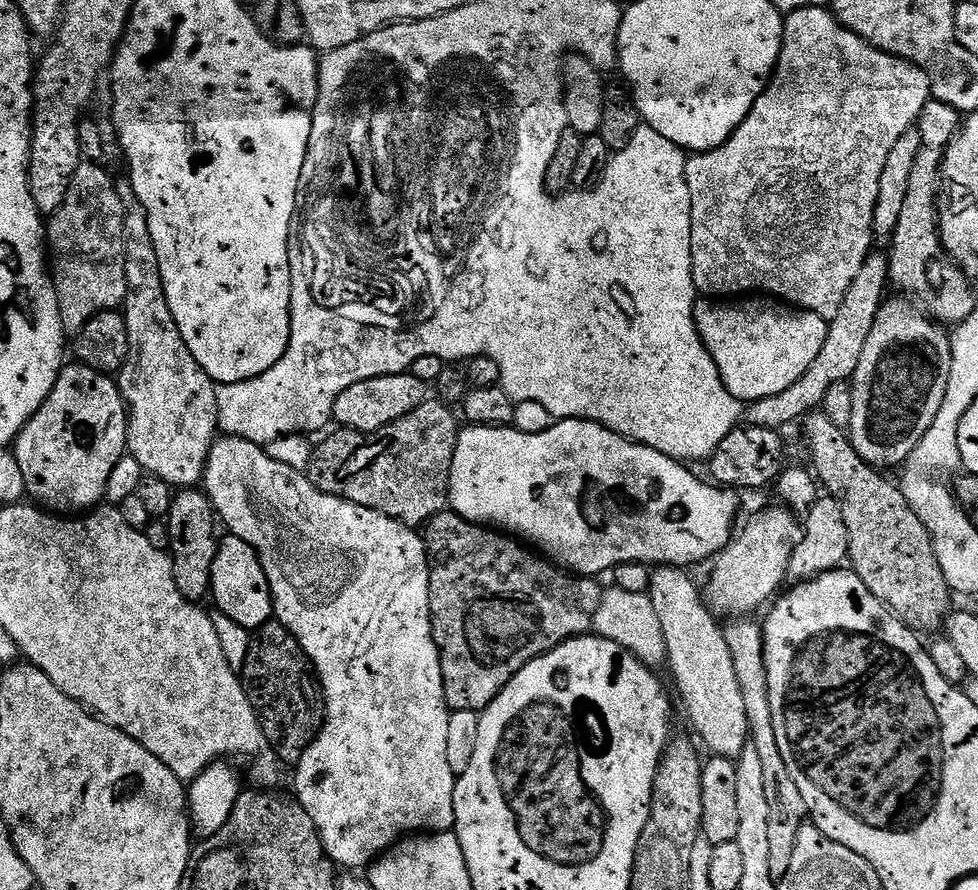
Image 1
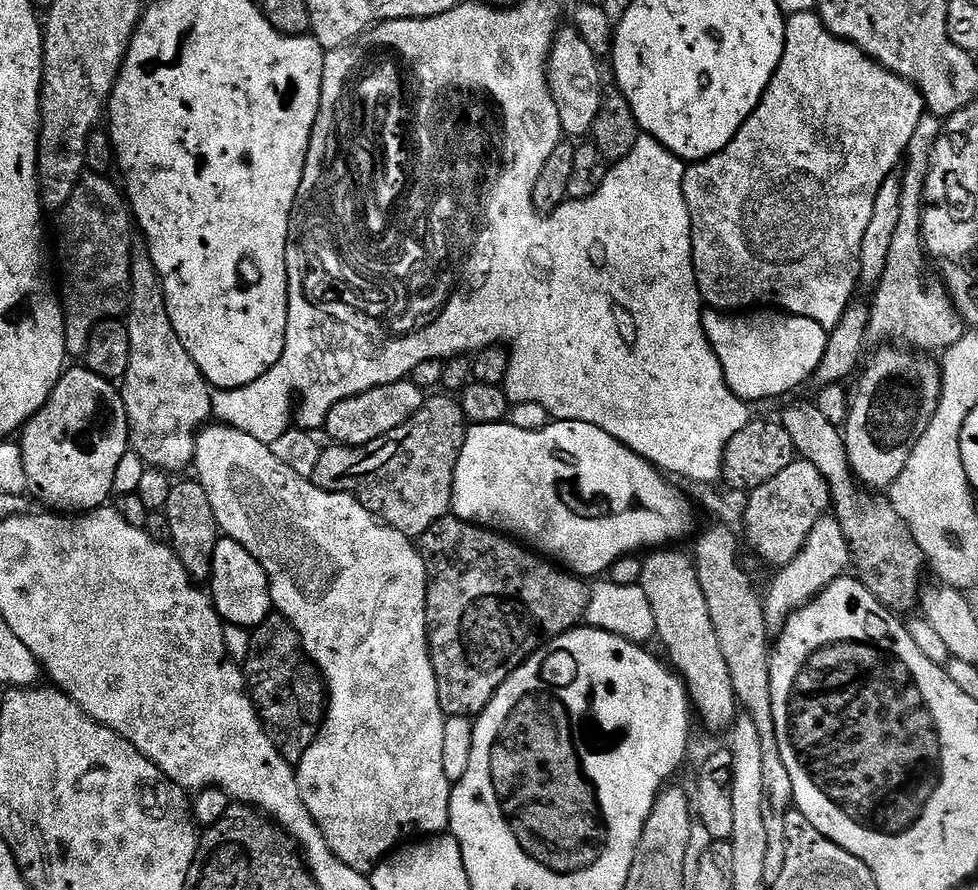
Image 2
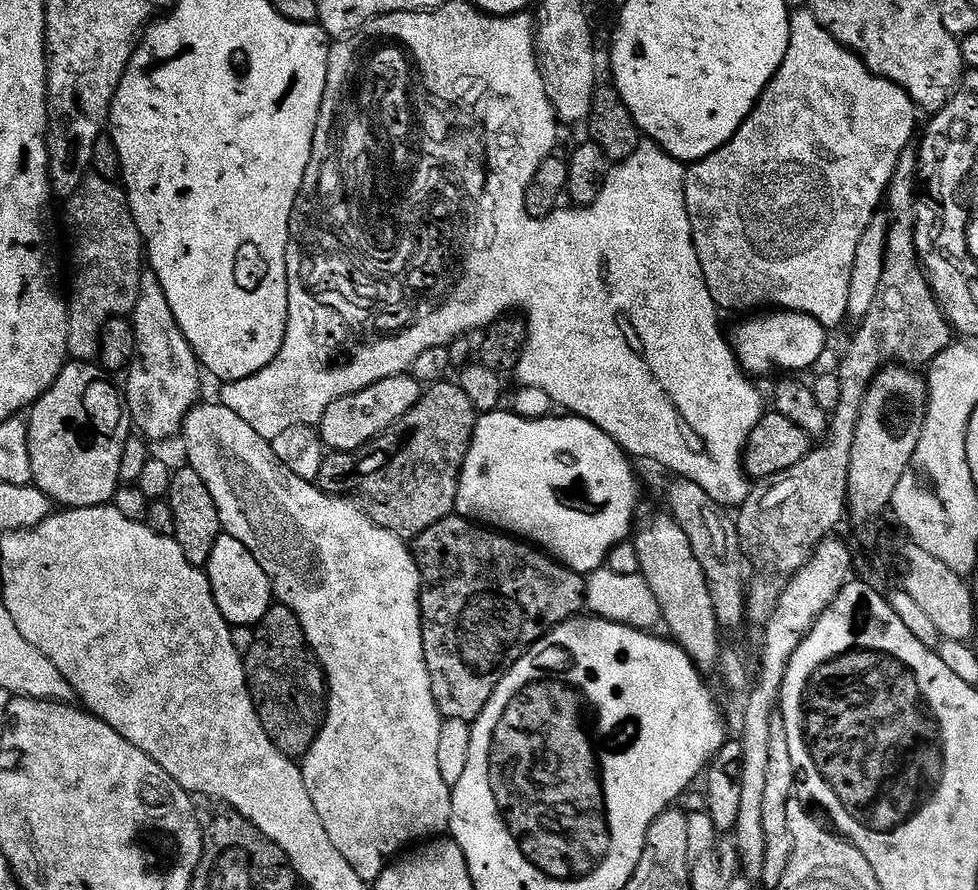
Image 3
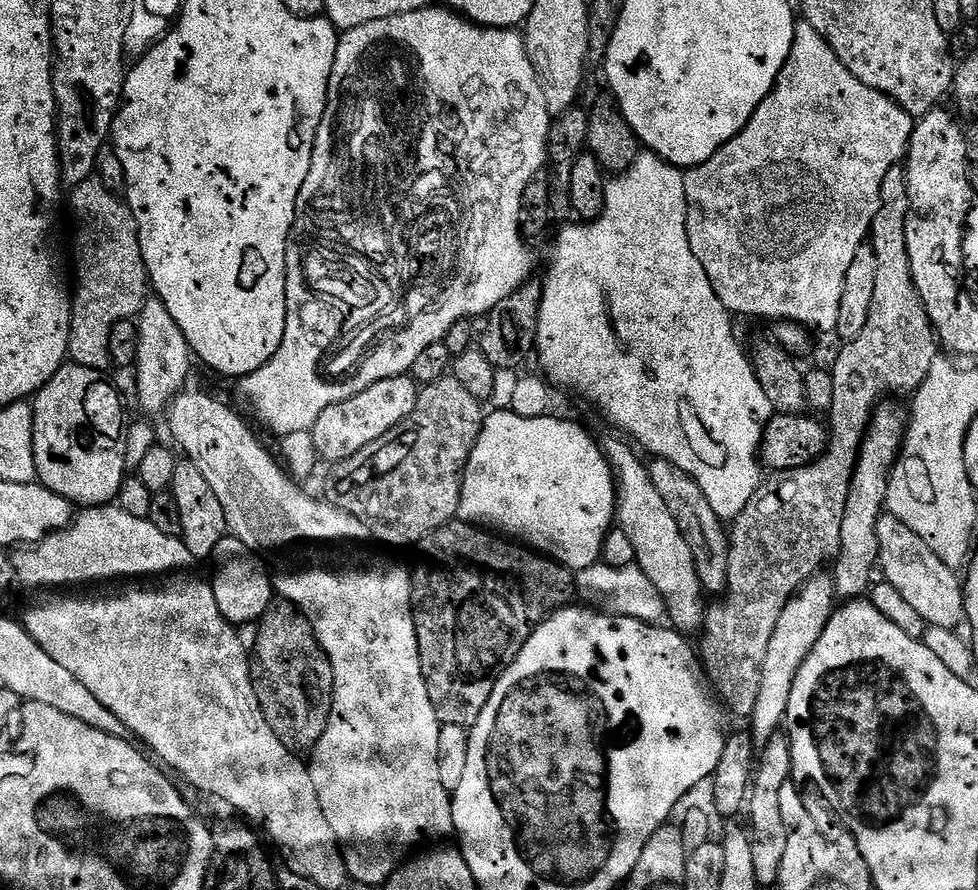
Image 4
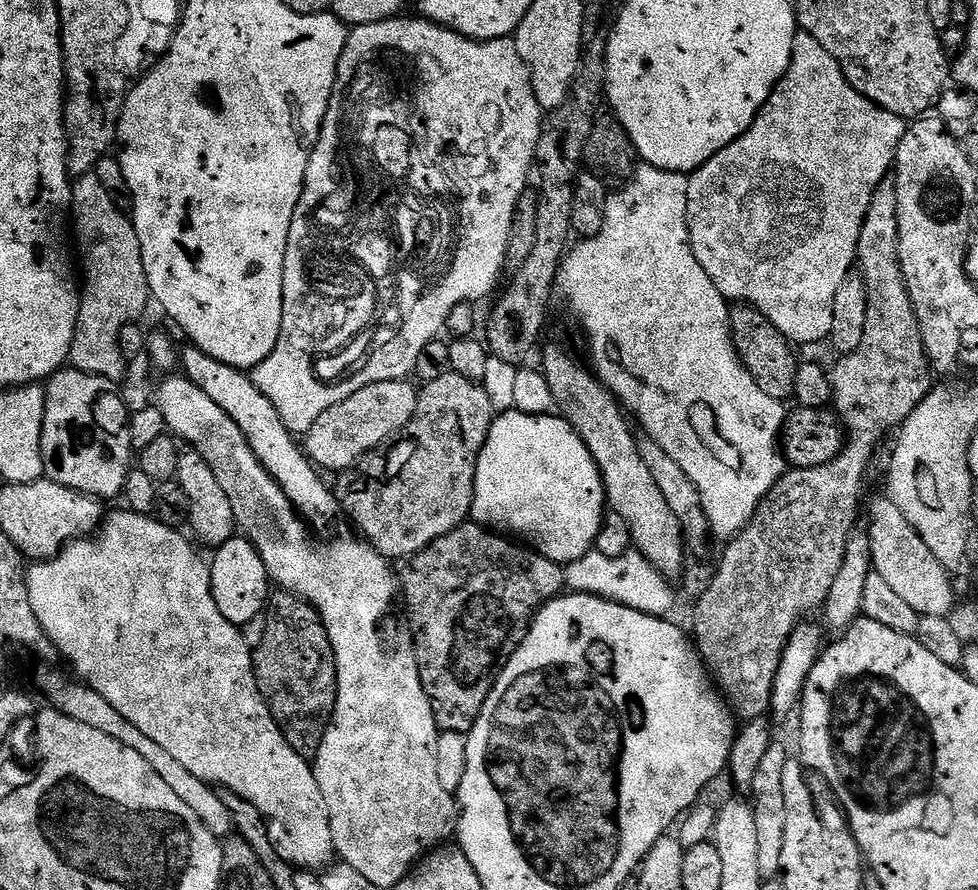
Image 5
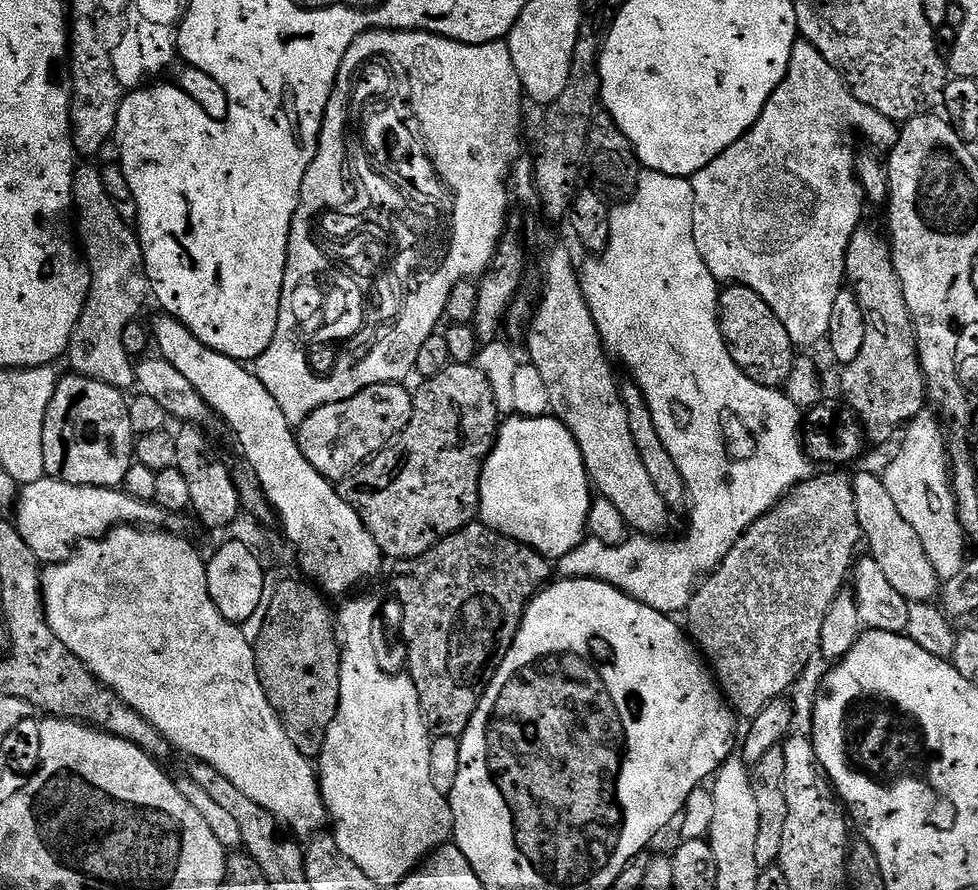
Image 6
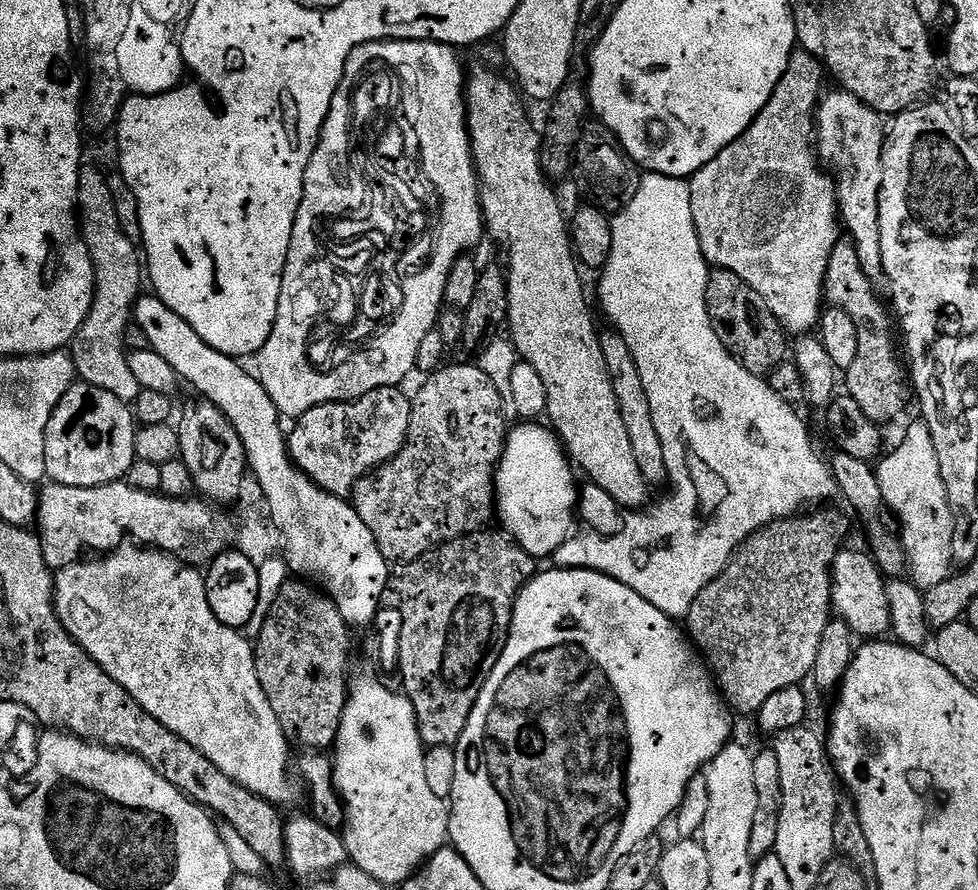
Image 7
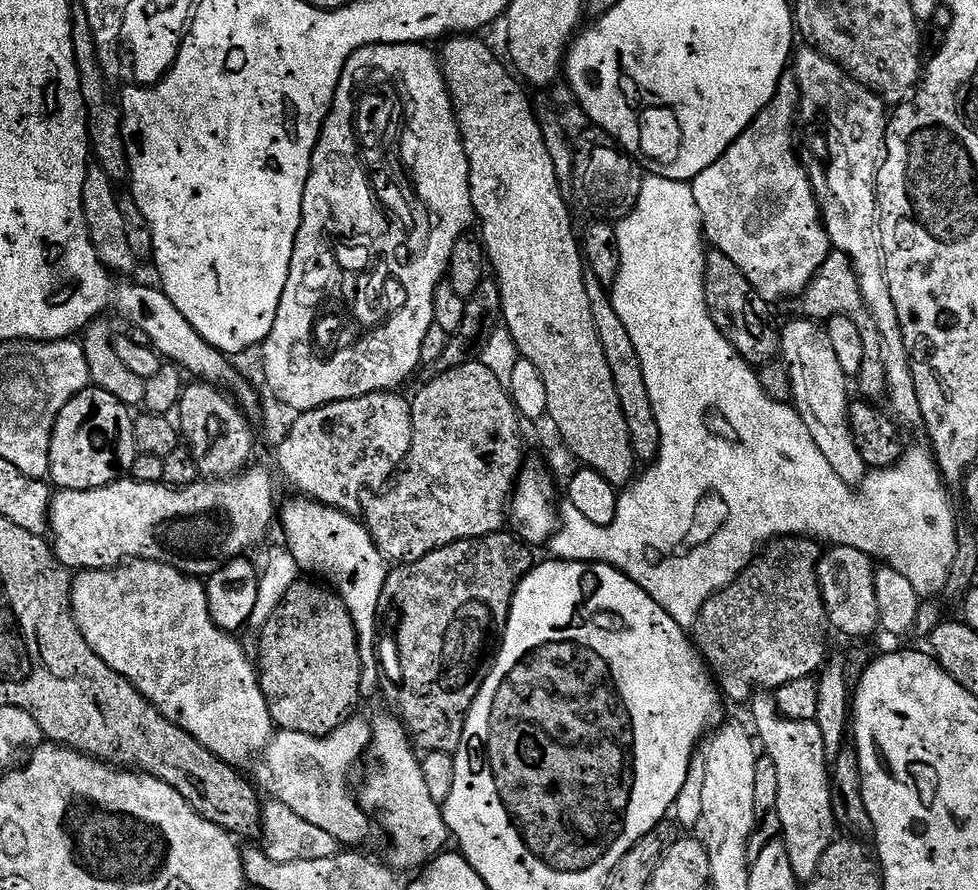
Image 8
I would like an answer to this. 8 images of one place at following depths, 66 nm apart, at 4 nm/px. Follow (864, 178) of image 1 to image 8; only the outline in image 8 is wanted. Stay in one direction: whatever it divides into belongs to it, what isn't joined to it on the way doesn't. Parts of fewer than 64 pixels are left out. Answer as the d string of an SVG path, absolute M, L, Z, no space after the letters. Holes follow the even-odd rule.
M785 74L778 82L774 98L770 98L754 122L750 122L750 126L724 151L718 162L706 166L706 170L691 181L707 243L715 251L726 254L726 258L742 270L756 293L769 302L784 300L787 296L799 297L822 262L826 262L830 251L828 232L822 223L814 185L798 159L797 149L796 152L792 149L792 123L795 120L797 123L800 107L800 87L796 84L796 77Z

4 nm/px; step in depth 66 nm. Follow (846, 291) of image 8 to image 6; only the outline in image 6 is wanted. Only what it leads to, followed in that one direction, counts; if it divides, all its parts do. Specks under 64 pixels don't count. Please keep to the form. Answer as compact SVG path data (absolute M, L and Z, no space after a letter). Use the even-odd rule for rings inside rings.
M867 226L857 228L846 250L844 275L862 308L866 338L862 342L862 354L858 354L854 362L843 365L841 372L844 373L840 376L840 388L844 391L842 400L860 419L867 439L871 443L873 440L876 444L884 444L926 408L924 372L920 369L920 355L916 349L916 331L892 265L891 247L881 233L879 236Z

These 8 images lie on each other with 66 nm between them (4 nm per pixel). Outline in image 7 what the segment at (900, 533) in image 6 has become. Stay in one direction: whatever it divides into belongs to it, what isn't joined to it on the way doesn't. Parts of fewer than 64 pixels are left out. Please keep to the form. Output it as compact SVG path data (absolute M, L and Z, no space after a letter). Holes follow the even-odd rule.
M845 452L835 453L833 460L830 460L832 476L836 480L839 495L844 496L851 508L860 514L867 530L868 540L870 542L871 555L879 566L885 577L896 578L903 575L906 570L906 557L904 554L903 544L900 543L899 537L885 520L878 518L885 515L886 505L882 498L881 486L877 480L875 469L862 459L853 458Z

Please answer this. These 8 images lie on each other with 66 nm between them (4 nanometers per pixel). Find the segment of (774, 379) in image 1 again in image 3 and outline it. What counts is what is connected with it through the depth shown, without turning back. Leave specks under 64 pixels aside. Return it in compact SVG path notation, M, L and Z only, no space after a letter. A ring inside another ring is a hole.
M772 310L769 311L767 314L769 314L769 316L758 316L762 314L753 315L756 316L753 318L753 320L748 320L745 322L745 324L738 325L737 328L733 330L732 334L730 332L731 350L735 354L737 362L740 364L740 367L744 369L745 373L747 373L747 375L752 378L757 378L756 376L764 376L767 374L767 372L776 372L776 371L784 372L780 374L804 374L800 372L806 371L807 368L814 367L815 364L819 362L820 355L822 355L824 352L824 347L826 347L828 344L829 333L826 331L825 327L821 325L819 321L814 319L812 316L808 316L806 313Z

